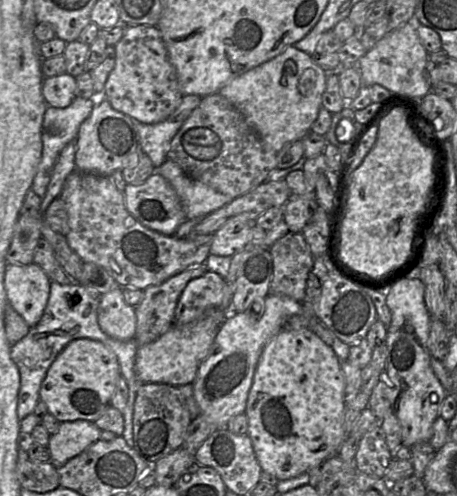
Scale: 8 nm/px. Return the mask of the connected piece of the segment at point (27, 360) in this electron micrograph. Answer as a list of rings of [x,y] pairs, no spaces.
[[[58,282],[51,283],[50,296],[41,320],[34,327],[30,327],[29,333],[11,347],[10,356],[17,365],[20,374],[20,388],[18,393],[17,416],[19,421],[33,413],[40,400],[39,392],[46,373],[58,354],[71,341],[80,338],[97,340],[117,356],[121,376],[127,382],[129,397],[127,405],[122,412],[124,418],[124,430],[122,437],[133,448],[133,413],[137,392],[142,383],[135,371],[135,359],[138,343],[135,338],[120,341],[105,334],[98,323],[98,307],[102,294],[98,291],[83,286],[79,283],[63,285]]]

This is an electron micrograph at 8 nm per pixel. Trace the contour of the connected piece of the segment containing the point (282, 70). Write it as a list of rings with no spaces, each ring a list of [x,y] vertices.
[[[291,45],[274,58],[233,78],[218,93],[233,104],[263,142],[279,151],[288,142],[302,140],[310,131],[322,107],[327,74],[309,54]]]

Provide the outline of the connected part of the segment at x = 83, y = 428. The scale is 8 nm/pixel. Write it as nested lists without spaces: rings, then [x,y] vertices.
[[[87,420],[61,422],[58,431],[49,439],[50,462],[56,468],[60,468],[99,440],[100,432],[95,422]]]

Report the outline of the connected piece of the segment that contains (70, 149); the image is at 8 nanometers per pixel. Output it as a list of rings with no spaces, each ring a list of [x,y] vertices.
[[[76,139],[75,141],[68,143],[60,153],[46,195],[42,200],[41,216],[54,199],[60,197],[66,178],[76,170],[75,154]]]

